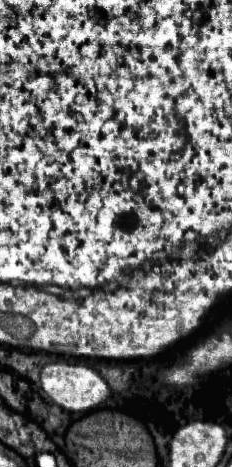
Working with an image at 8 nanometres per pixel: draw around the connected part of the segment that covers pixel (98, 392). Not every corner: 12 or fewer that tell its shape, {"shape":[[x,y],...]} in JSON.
{"shape":[[56,361],[40,372],[42,390],[68,412],[112,398],[84,363]]}

